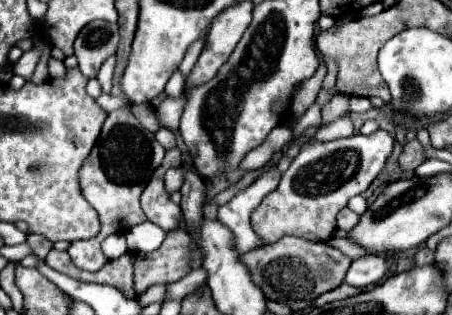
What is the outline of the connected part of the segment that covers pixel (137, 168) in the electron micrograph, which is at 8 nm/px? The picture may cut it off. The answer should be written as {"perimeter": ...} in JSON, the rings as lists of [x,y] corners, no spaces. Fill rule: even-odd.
{"perimeter":[[[131,106],[107,114],[101,134],[79,170],[81,192],[85,200],[99,212],[101,232],[91,240],[71,242],[67,252],[75,266],[91,272],[99,270],[99,266],[107,262],[105,254],[101,252],[101,242],[113,232],[127,232],[131,226],[145,222],[145,214],[139,206],[139,196],[155,168],[161,164],[163,156],[165,156],[163,146],[155,140],[155,136],[149,130],[145,130],[139,124],[139,120],[131,112]]]}

